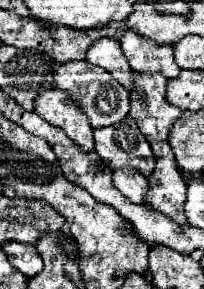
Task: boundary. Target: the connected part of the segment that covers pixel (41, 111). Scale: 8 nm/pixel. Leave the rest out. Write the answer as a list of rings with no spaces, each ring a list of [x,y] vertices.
[[[60,89],[40,93],[40,97],[34,101],[34,113],[60,127],[74,141],[74,145],[80,147],[80,151],[94,151],[94,137],[88,119],[68,101],[68,97],[64,97],[64,93],[60,93]]]

